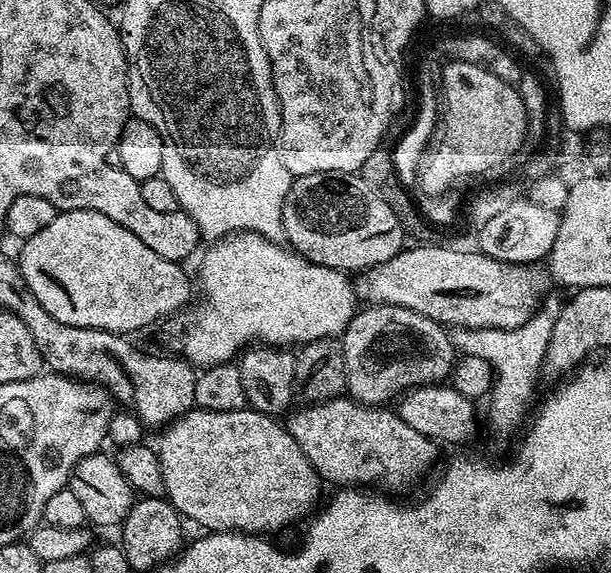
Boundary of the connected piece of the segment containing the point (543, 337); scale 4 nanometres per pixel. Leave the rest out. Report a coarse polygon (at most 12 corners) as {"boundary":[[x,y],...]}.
{"boundary":[[544,298],[514,329],[454,328],[454,349],[493,368],[501,441],[530,412],[562,307]]}

